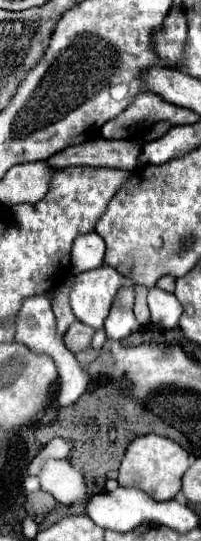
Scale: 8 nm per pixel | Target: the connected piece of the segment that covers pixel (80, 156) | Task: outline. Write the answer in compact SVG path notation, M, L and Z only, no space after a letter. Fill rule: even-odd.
M96 139L86 141L84 145L72 145L64 149L64 153L56 153L56 157L50 157L48 163L56 169L80 165L80 167L112 167L132 171L138 167L140 153L142 143L136 141Z

